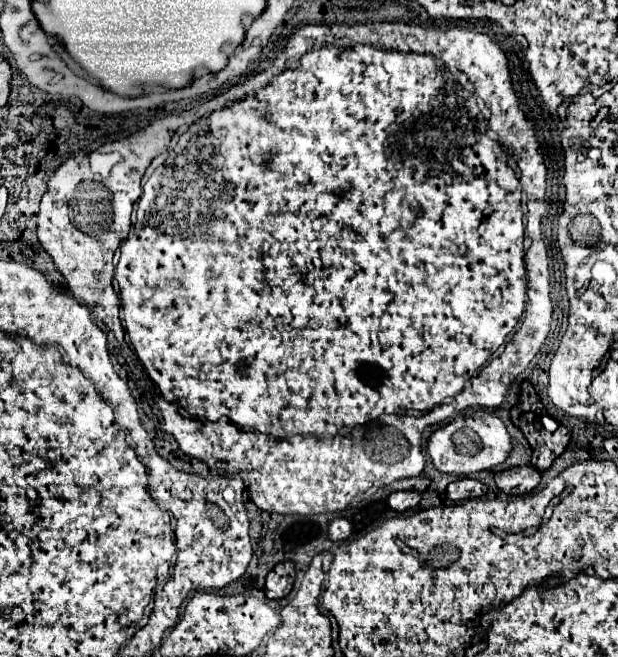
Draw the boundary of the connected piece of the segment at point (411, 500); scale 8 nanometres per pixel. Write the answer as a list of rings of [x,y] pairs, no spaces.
[[[397,491],[389,495],[389,505],[395,511],[407,511],[421,503],[421,495],[415,491]]]

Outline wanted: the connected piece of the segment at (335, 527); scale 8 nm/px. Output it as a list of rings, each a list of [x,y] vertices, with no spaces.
[[[337,517],[329,525],[329,539],[331,541],[345,541],[351,535],[351,523],[345,517]]]

